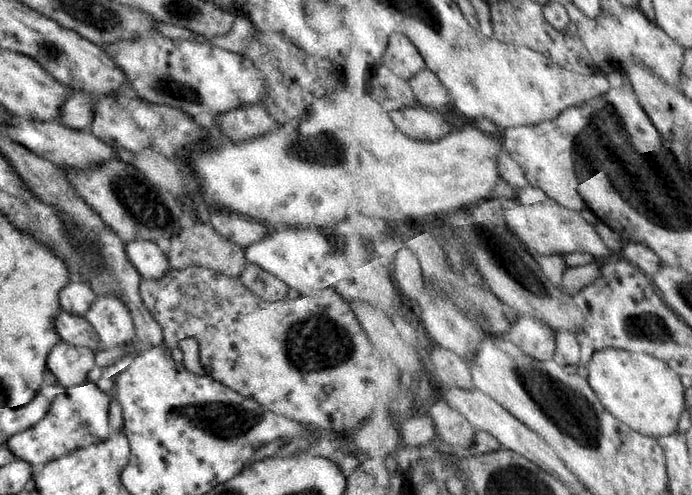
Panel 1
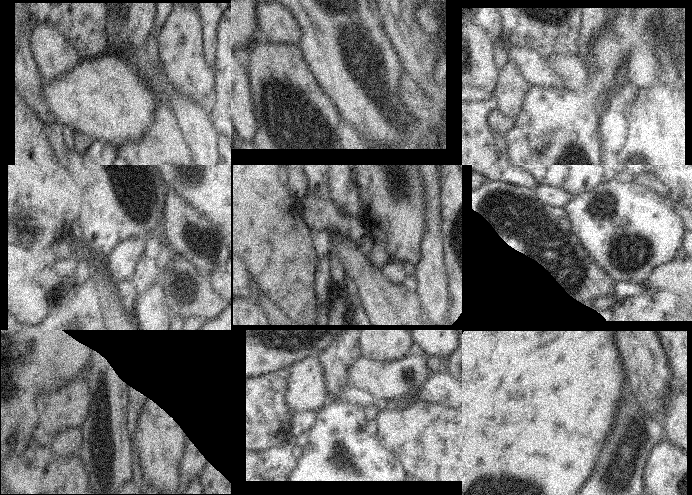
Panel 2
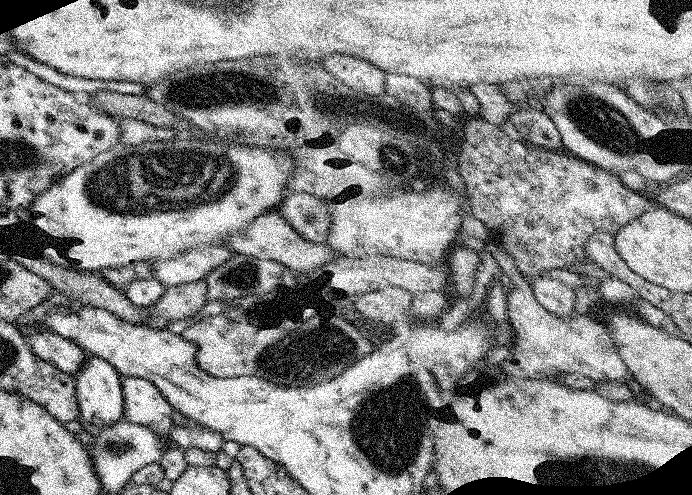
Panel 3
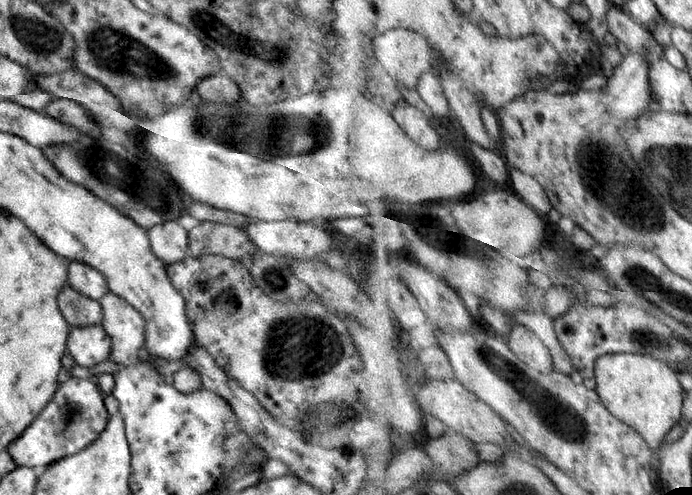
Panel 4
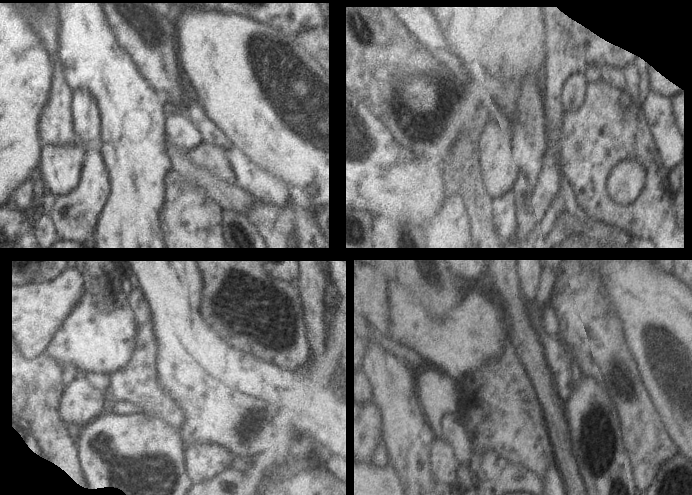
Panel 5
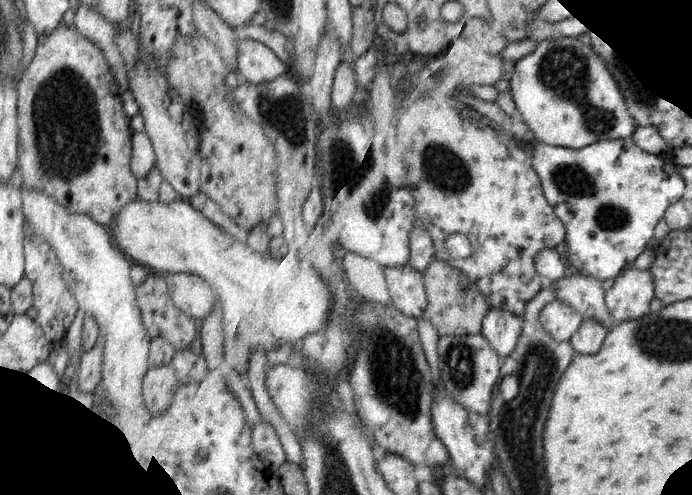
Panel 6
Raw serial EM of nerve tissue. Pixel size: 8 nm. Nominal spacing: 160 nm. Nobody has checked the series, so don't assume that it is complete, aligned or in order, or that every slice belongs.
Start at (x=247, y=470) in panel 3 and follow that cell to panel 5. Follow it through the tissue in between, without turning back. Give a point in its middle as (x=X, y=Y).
(x=137, y=382)

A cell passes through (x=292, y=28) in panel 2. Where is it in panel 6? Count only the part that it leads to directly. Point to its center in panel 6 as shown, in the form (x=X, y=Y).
(x=398, y=471)

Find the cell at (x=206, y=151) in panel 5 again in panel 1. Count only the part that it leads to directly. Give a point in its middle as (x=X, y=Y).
(x=200, y=246)

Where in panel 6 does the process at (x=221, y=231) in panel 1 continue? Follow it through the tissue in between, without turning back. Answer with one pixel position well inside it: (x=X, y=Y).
(x=407, y=288)

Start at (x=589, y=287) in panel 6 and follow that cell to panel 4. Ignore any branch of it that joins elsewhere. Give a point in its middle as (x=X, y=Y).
(x=79, y=312)

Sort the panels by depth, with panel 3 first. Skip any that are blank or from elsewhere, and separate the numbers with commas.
3, 5, 4, 1, 6, 2

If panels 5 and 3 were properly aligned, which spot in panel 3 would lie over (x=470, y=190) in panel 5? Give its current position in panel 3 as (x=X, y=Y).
(x=355, y=99)

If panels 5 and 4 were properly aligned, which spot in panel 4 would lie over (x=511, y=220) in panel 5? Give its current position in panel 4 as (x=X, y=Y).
(x=450, y=114)

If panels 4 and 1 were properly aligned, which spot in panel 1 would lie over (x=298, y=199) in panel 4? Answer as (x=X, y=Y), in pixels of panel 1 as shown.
(x=271, y=200)

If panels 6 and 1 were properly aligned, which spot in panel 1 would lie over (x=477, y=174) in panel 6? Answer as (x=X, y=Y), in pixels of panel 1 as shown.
(x=301, y=370)

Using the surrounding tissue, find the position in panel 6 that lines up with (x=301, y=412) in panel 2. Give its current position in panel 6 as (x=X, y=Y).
(x=643, y=251)

